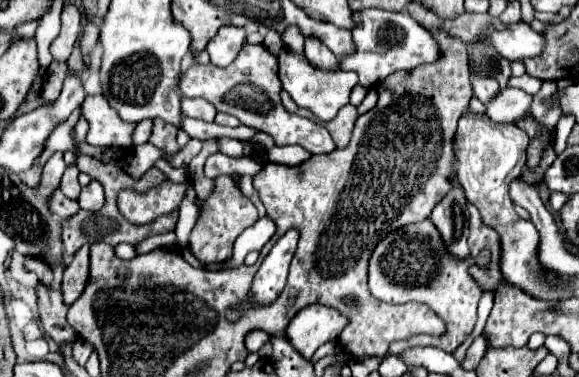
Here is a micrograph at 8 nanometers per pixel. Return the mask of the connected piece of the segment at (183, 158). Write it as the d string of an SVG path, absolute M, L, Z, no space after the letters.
M192 138L176 156L170 156L170 158L168 158L168 164L170 164L172 168L186 168L186 166L190 164L190 160L200 152L200 148L202 148L200 140Z

